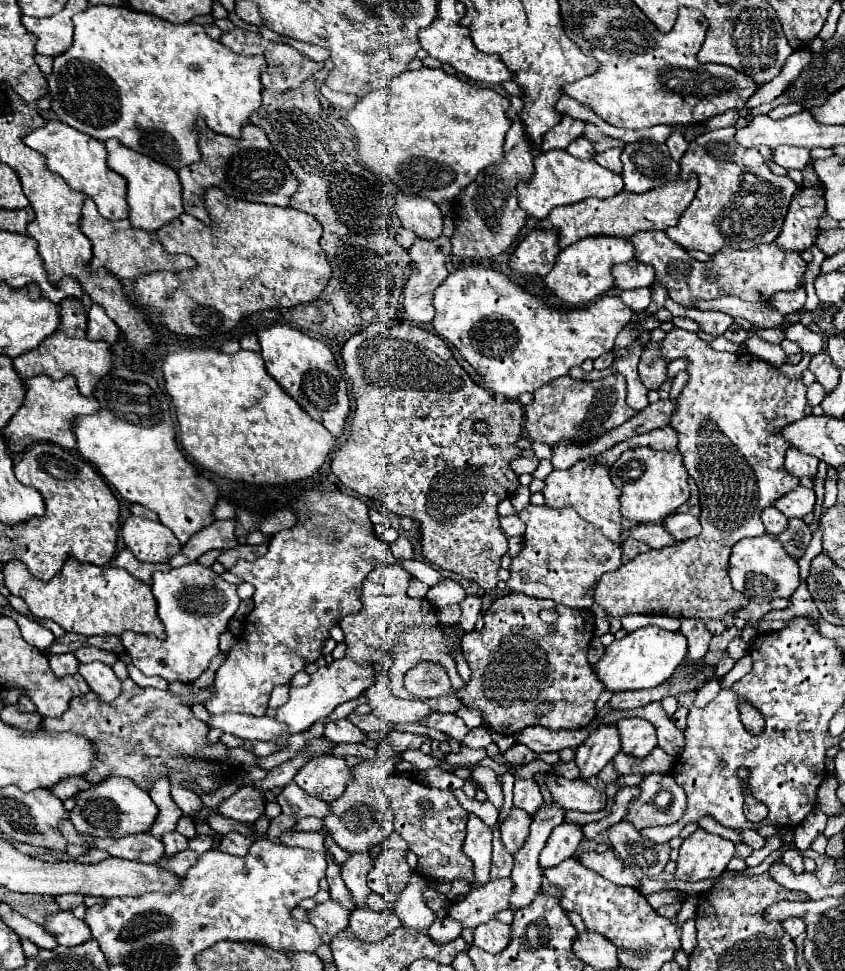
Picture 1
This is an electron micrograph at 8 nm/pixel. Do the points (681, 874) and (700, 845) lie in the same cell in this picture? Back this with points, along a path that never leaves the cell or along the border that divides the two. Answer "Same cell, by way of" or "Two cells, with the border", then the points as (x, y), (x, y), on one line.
Same cell, by way of (691, 860)

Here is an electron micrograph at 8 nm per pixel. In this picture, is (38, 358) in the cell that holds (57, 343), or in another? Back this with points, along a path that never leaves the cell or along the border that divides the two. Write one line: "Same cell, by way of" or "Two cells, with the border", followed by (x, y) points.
Same cell, by way of (51, 343)

